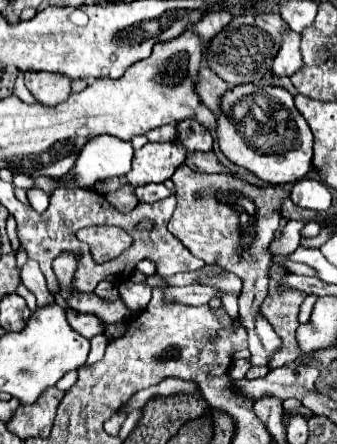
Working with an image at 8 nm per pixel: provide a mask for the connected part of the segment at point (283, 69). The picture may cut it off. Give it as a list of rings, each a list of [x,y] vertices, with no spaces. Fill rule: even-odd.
[[[290,31],[282,39],[282,47],[272,65],[272,81],[280,77],[292,77],[294,71],[302,69],[302,53],[300,53],[300,35]]]

